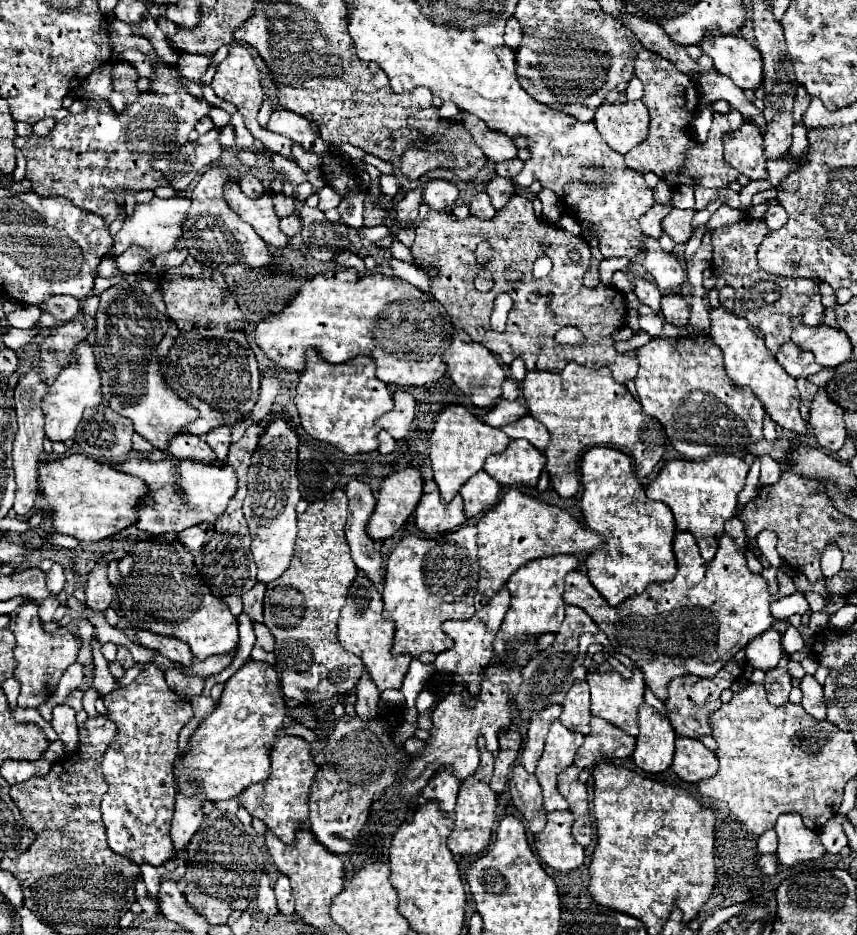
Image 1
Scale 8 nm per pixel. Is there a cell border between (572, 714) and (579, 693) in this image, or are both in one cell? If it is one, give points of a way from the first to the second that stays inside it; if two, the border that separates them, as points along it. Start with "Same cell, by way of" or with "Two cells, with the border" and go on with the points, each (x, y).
Same cell, by way of (578, 704)

